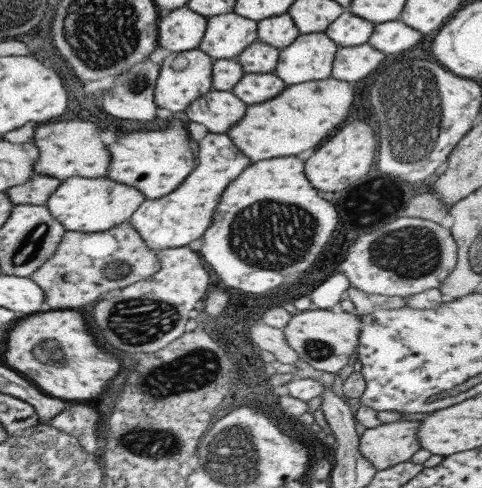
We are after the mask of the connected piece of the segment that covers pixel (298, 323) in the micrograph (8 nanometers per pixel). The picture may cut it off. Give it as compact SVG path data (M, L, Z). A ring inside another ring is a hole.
M317 308L297 311L283 328L287 344L301 362L307 362L316 371L336 373L356 350L362 324L358 315L347 312L333 313Z

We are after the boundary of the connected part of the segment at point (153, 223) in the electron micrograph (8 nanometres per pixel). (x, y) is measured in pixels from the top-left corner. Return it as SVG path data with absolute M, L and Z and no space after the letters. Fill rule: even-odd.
M207 134L198 142L197 164L193 172L185 178L185 182L181 182L175 190L157 200L145 199L141 208L138 206L129 218L132 228L155 252L159 249L185 246L201 238L211 224L211 208L217 206L221 192L237 174L241 174L241 168L249 166L249 158L245 158L225 134Z

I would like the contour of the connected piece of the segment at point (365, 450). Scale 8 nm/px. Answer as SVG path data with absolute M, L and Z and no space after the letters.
M419 420L411 422L393 422L380 424L366 429L358 437L358 450L366 461L373 465L373 470L385 470L389 466L409 461L412 454L419 450L417 442Z

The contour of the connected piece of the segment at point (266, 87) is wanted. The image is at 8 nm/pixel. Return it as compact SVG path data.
M243 73L231 92L245 104L257 104L275 98L283 88L285 84L275 74Z

